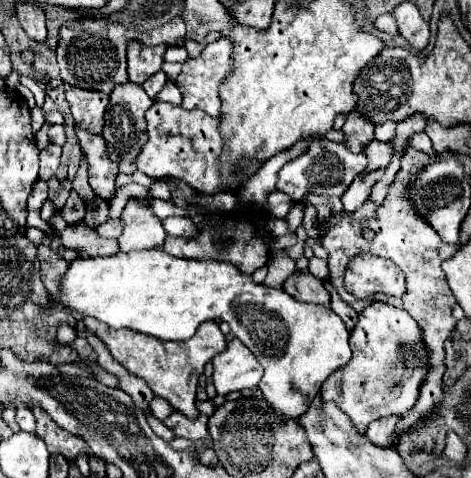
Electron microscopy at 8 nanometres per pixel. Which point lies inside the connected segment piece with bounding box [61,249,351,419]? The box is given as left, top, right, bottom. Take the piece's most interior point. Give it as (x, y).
(152, 292)

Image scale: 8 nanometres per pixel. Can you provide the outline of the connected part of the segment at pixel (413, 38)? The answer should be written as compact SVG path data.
M405 1L399 7L395 7L397 27L399 33L415 47L423 49L429 41L429 23L421 17L417 5L413 1Z

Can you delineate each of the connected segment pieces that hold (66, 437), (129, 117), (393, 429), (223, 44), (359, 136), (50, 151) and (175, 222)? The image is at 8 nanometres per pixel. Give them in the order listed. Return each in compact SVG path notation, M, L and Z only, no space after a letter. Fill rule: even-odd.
M31 407L35 419L37 419L37 435L45 441L49 453L61 453L63 457L77 457L81 451L91 453L89 447L85 447L83 439L77 439L75 435L69 435L67 431L61 431L49 415L45 415L39 407Z
M131 81L113 87L113 91L109 95L109 107L105 111L105 125L103 125L103 139L107 143L111 143L119 155L125 155L125 163L119 165L119 171L123 171L123 173L131 175L135 171L131 161L137 157L137 151L141 151L141 143L145 143L145 139L147 139L145 111L151 105L153 105L153 101L143 91L143 87L137 83L131 83Z
M389 417L389 419L377 419L373 423L369 423L367 427L367 437L377 443L377 445L385 445L385 447L391 447L393 445L393 439L395 439L395 433L397 433L397 417Z
M219 37L213 43L207 43L203 53L199 57L187 59L183 63L183 69L177 77L177 87L183 95L181 107L183 109L201 109L205 113L209 113L215 119L221 119L221 99L219 99L219 87L223 85L223 81L227 79L231 65L233 65L233 41L229 37Z
M357 109L347 113L347 121L343 125L343 133L345 133L345 145L355 151L361 153L363 151L363 143L373 139L373 129L375 125L369 121L369 117L359 115Z
M49 145L47 149L41 151L41 171L39 171L39 179L49 181L51 171L55 171L59 167L59 157L61 157L61 147L59 145Z
M167 217L163 221L163 229L167 231L167 235L181 235L181 237L195 237L197 235L197 227L189 217Z

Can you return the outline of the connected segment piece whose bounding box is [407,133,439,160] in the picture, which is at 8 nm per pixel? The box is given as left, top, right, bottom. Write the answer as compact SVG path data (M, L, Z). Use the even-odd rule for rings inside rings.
M413 133L409 135L409 141L407 141L411 147L419 149L419 151L427 151L427 154L433 155L436 160L439 156L433 151L431 139L425 135L425 133Z

